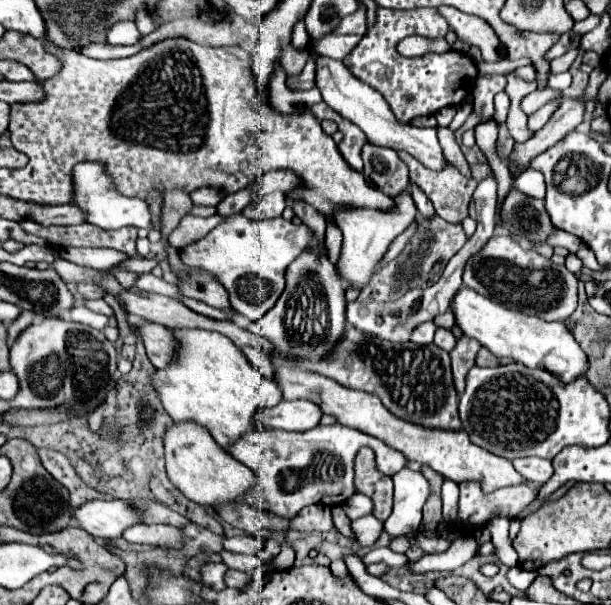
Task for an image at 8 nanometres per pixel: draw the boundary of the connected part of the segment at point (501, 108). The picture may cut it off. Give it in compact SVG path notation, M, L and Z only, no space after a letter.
M500 92L496 98L494 98L494 106L496 106L495 121L506 121L508 112L510 110L510 98L506 92Z

